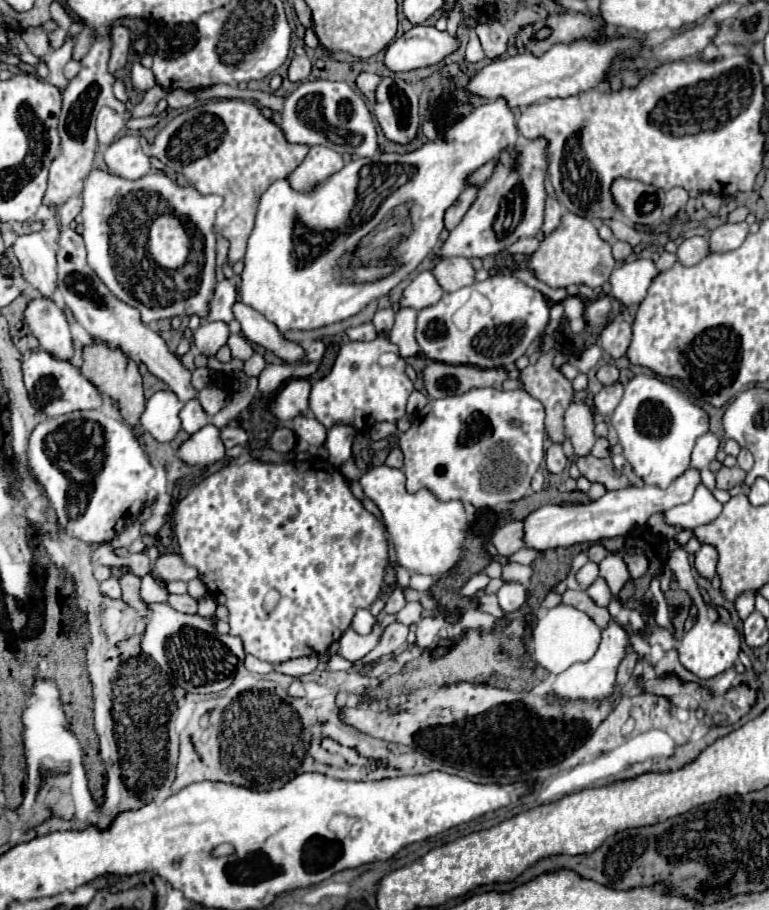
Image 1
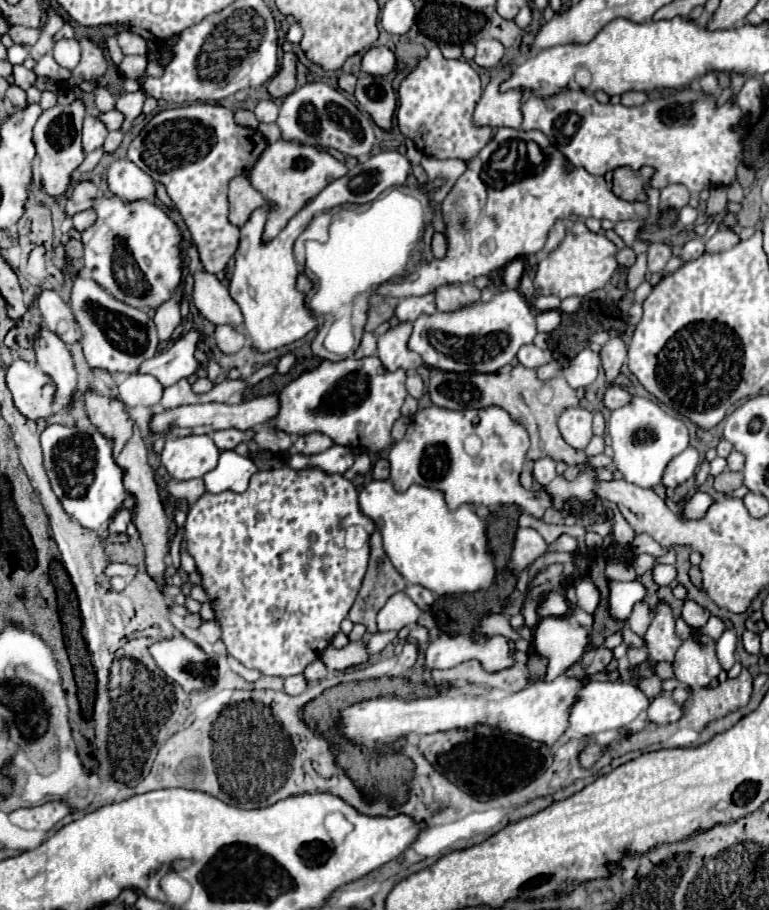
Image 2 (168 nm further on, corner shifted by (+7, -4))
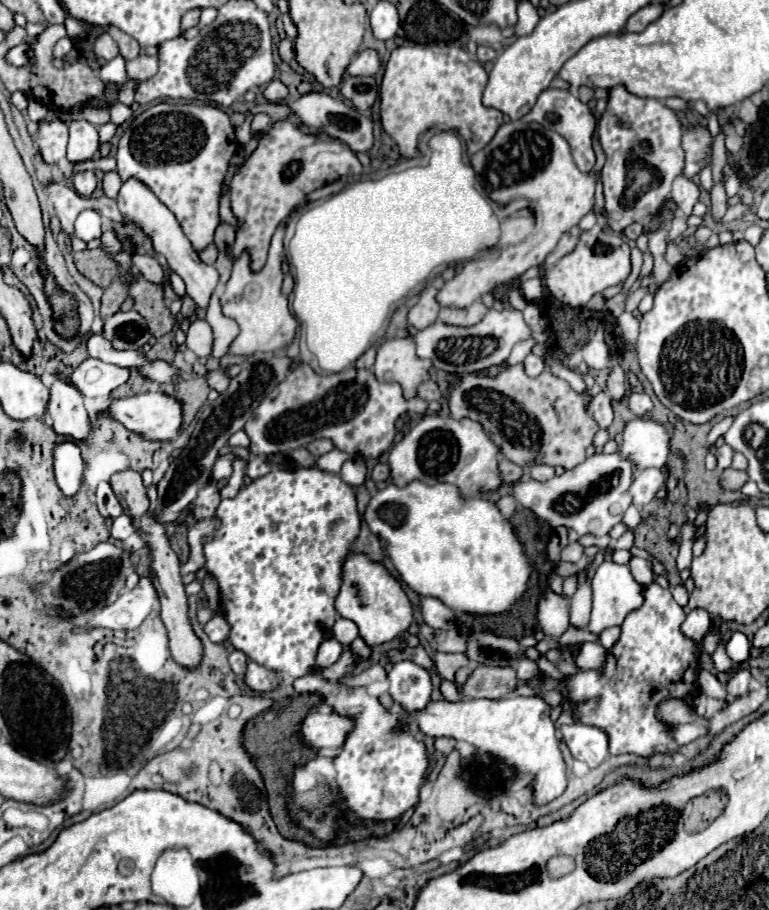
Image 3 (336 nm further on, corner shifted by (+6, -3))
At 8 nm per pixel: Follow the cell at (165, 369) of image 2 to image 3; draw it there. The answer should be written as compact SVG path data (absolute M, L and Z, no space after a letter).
M86 359L80 367L68 377L72 385L84 397L108 397L112 389L122 385L130 377L130 369L104 363L100 359Z

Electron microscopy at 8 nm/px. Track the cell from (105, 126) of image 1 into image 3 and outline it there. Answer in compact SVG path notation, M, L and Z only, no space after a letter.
M68 121L68 161L80 163L92 159L98 151L98 129L88 121Z

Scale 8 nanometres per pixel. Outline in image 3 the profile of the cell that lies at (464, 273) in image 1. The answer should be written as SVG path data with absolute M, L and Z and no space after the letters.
M474 301L468 309L440 309L438 321L446 323L446 325L458 325L458 327L470 327L476 325L484 315L486 315L486 307L482 301Z

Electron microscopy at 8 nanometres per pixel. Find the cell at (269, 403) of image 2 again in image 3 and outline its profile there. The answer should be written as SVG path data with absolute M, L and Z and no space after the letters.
M144 393L134 395L126 399L114 399L104 411L106 417L112 417L120 421L126 429L140 433L144 439L152 441L176 441L180 435L180 423L182 423L182 407L174 397L168 397L164 393Z

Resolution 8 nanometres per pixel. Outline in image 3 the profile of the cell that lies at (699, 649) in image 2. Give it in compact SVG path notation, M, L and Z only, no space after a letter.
M720 643L720 645L718 645L718 649L714 651L714 665L716 665L716 669L718 669L718 671L730 671L730 669L734 667L732 659L730 659L730 657L728 657L728 653L726 653L724 643Z

